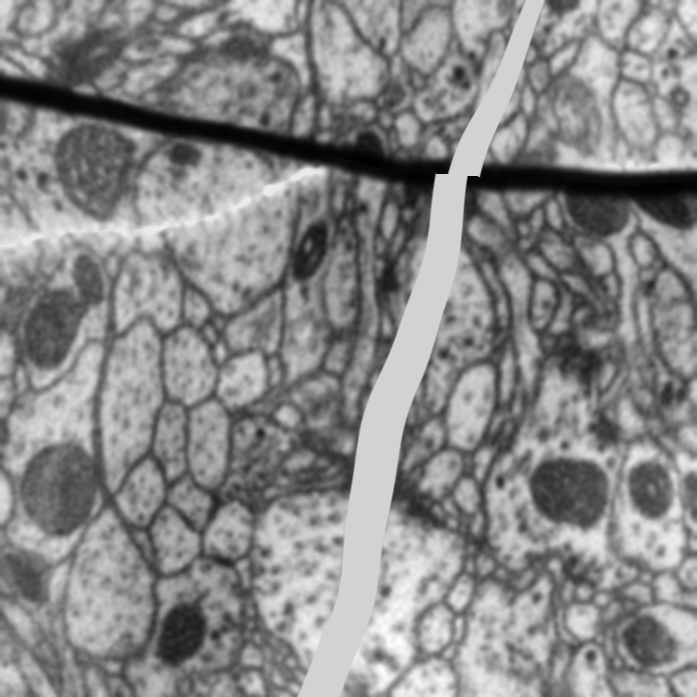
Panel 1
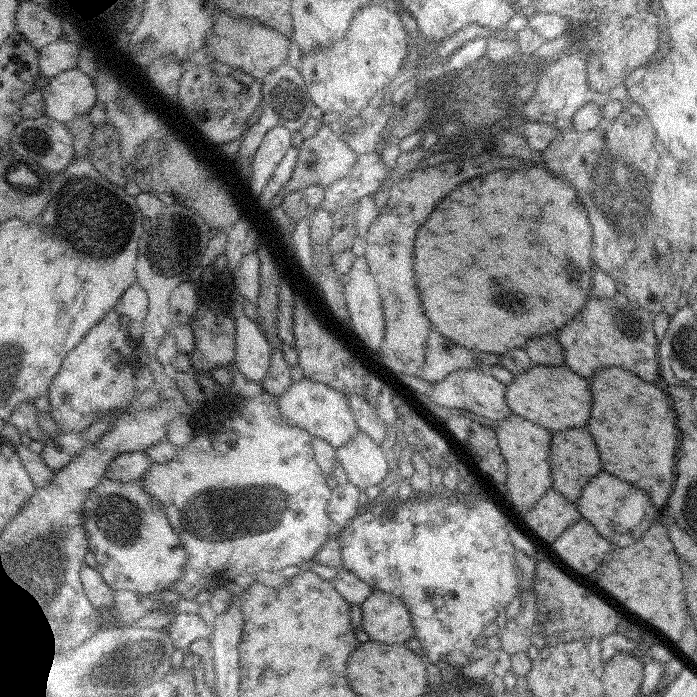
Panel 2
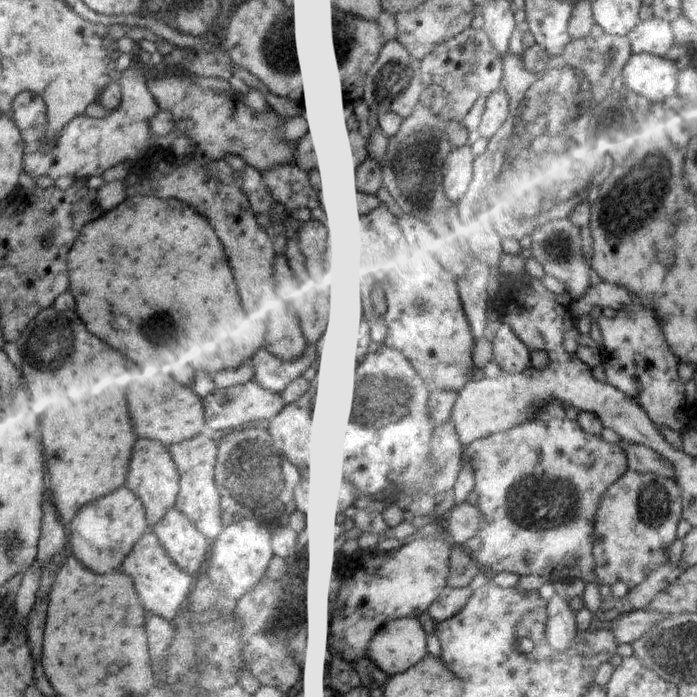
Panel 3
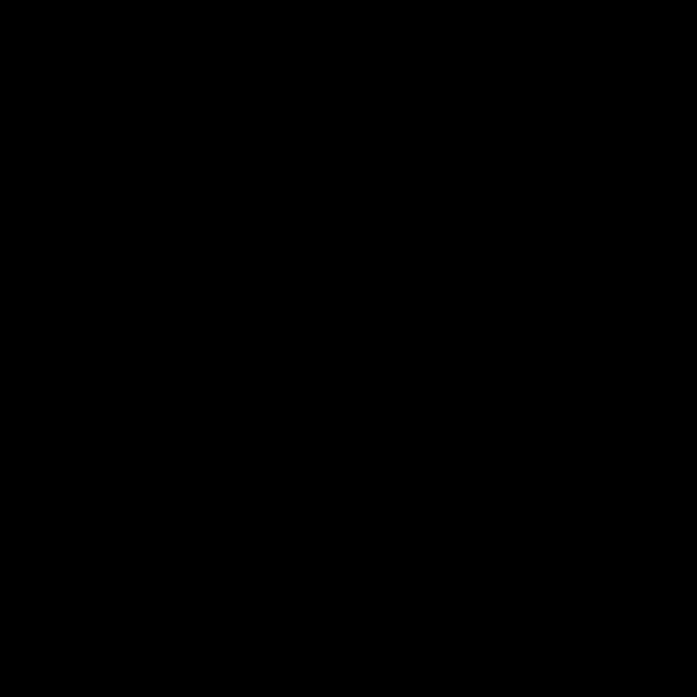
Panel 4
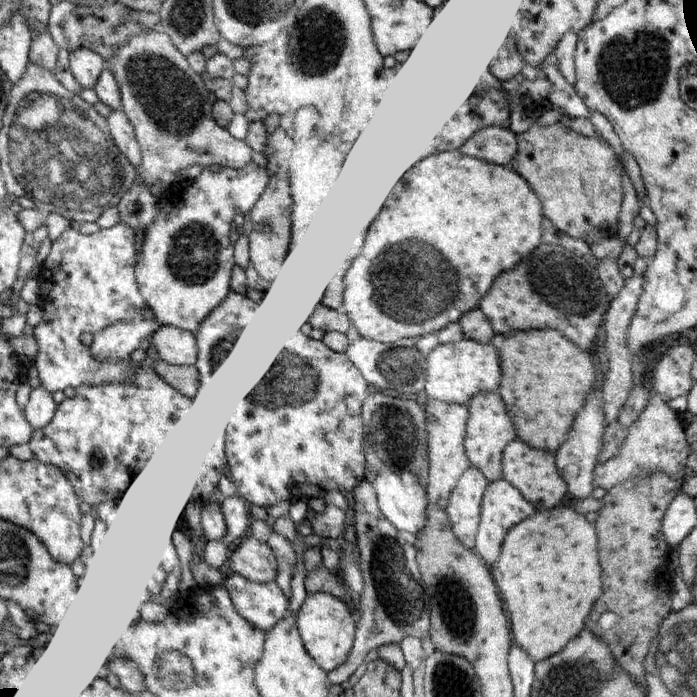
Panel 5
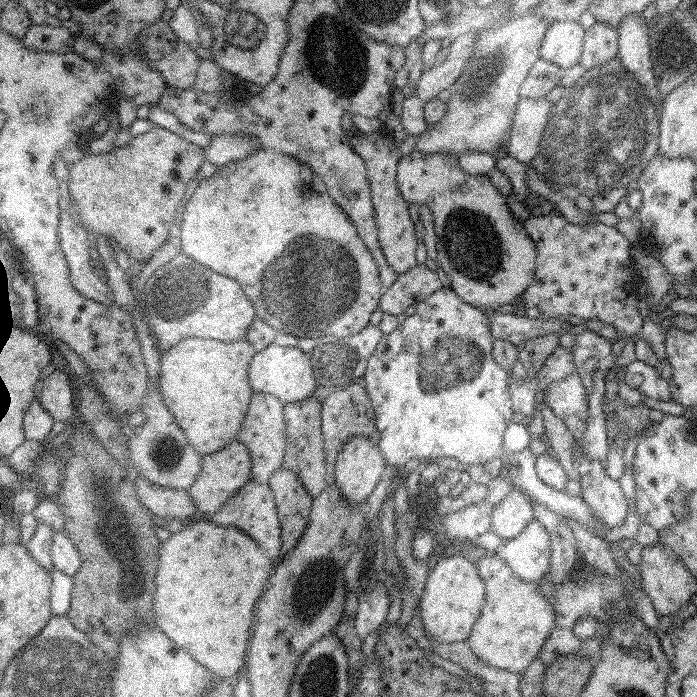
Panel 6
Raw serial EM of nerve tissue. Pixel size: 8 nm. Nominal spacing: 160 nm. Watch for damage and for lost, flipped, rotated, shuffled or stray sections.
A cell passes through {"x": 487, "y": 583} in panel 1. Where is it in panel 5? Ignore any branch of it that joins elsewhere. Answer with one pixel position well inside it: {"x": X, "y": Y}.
{"x": 198, "y": 664}

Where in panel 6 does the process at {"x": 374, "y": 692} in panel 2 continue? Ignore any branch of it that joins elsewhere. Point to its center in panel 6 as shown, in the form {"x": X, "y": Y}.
{"x": 519, "y": 620}

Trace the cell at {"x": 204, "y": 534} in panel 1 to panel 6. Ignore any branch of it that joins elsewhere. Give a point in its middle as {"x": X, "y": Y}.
{"x": 360, "y": 467}

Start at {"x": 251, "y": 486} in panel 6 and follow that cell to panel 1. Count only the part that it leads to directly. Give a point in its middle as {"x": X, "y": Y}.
{"x": 177, "y": 545}

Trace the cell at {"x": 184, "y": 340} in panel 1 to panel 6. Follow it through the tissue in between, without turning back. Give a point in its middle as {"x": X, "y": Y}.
{"x": 286, "y": 372}

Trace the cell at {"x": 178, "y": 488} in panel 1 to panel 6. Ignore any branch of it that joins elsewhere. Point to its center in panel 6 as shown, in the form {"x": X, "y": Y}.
{"x": 296, "y": 506}

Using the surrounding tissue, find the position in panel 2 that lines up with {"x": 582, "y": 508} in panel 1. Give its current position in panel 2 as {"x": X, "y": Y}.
{"x": 210, "y": 529}

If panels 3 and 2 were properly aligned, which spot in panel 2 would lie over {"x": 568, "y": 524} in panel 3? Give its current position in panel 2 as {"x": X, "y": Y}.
{"x": 220, "y": 532}

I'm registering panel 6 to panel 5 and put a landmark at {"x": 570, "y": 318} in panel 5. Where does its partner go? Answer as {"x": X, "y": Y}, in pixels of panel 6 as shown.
{"x": 171, "y": 327}

